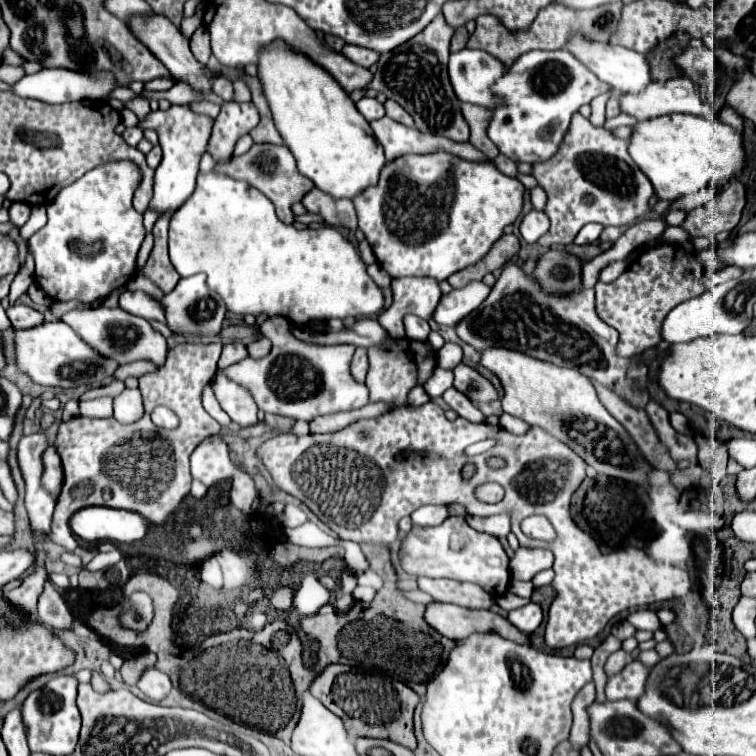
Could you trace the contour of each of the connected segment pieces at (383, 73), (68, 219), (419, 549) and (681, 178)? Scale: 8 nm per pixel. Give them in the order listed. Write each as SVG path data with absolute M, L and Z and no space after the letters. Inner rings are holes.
M437 15L419 35L395 47L393 51L381 53L377 61L377 71L367 89L385 93L387 99L397 101L405 111L411 113L419 131L463 143L469 141L469 125L461 113L461 101L457 99L447 77L449 41L453 33L455 31L445 25L445 19Z
M115 161L99 165L85 173L79 181L61 189L61 193L47 205L47 225L31 235L31 255L35 259L35 281L37 285L55 301L81 301L93 303L107 297L111 291L127 285L135 273L137 251L143 243L143 215L137 213L131 205L135 187L139 185L139 167L131 161Z
M447 517L437 527L413 527L403 541L401 565L407 573L425 577L445 577L455 581L469 581L487 591L493 599L509 589L509 557L501 543L487 533L479 533L467 525L465 517Z
M681 113L639 121L631 137L629 155L649 177L661 201L675 201L707 185L719 193L745 169L743 133L739 129L721 121Z

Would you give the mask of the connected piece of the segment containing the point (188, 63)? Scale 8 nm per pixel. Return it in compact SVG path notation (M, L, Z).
M153 15L153 17L133 17L129 27L133 29L133 33L137 33L137 39L143 41L153 55L157 55L161 59L161 63L169 69L169 73L173 75L173 79L177 79L179 83L187 83L195 93L211 93L213 91L213 75L209 73L209 69L199 63L191 49L189 49L189 41L181 35L181 31L163 15Z

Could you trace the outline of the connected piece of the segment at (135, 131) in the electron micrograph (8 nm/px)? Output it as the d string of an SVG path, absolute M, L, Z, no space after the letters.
M127 127L127 129L123 131L123 135L121 135L121 137L125 139L125 143L127 143L127 145L137 147L137 143L143 139L143 131L141 131L139 127Z

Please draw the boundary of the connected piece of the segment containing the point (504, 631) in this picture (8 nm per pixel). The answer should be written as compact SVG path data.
M431 603L425 611L425 621L441 635L463 641L473 633L497 633L503 639L519 645L529 645L529 635L515 629L505 617L493 611L473 611L451 603Z

